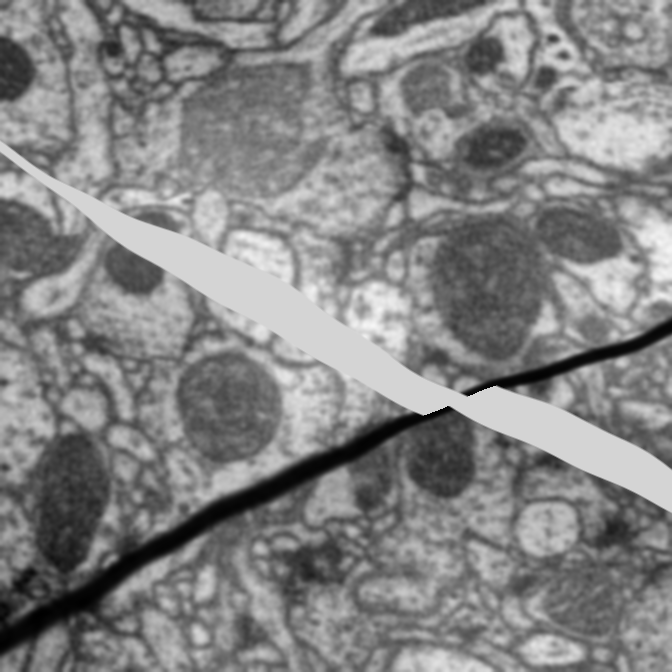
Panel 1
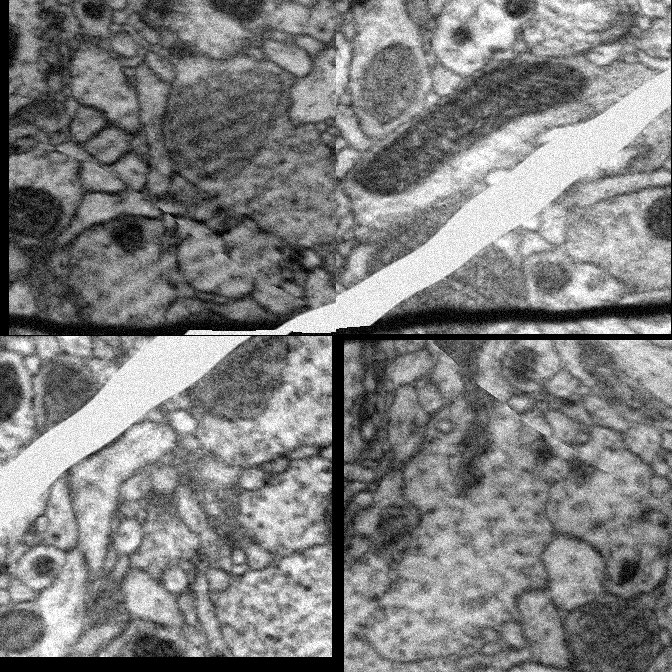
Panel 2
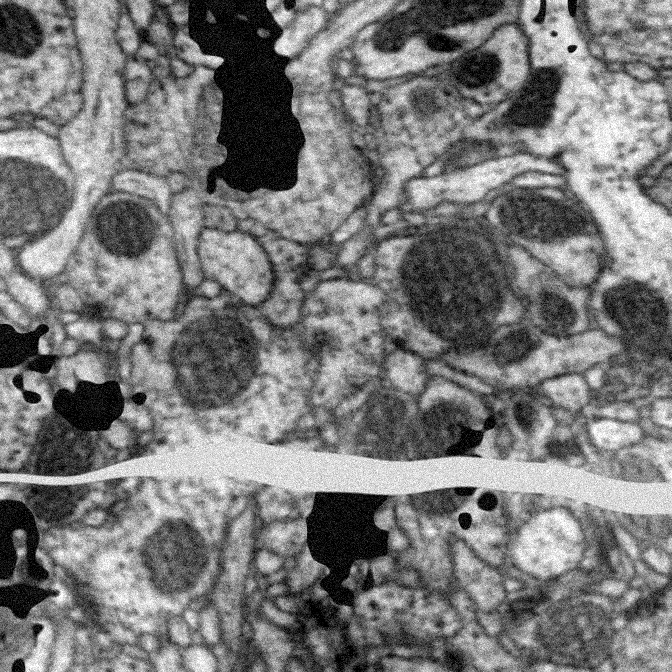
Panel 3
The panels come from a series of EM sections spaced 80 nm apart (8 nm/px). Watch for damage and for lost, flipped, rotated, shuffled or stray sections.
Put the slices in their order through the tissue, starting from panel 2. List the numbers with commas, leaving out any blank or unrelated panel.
2, 1, 3

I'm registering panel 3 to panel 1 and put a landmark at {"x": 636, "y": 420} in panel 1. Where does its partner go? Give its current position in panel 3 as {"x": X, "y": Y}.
{"x": 615, "y": 442}

